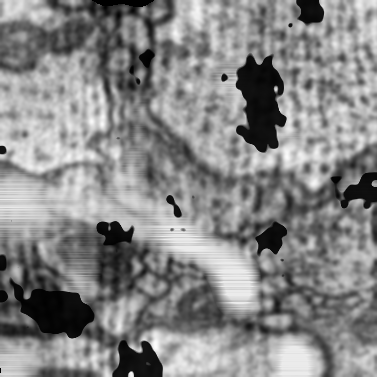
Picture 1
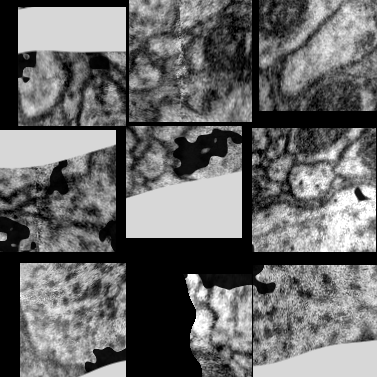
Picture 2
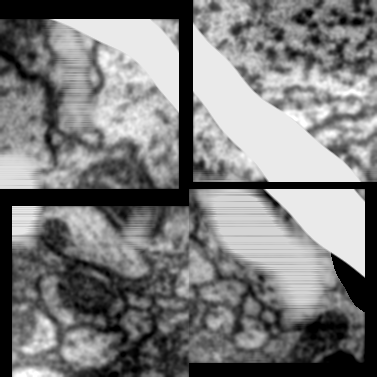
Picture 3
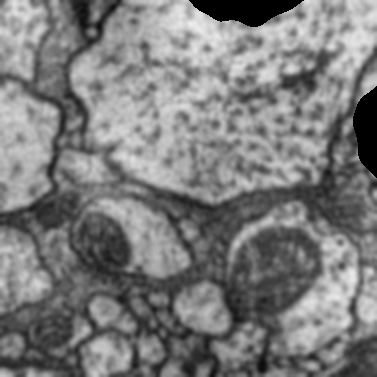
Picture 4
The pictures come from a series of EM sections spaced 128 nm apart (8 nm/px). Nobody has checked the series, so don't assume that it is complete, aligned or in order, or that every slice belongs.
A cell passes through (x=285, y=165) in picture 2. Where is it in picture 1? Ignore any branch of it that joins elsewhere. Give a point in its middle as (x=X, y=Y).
(x=150, y=284)

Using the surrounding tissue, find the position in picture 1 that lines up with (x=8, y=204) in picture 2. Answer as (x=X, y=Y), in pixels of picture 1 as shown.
(x=283, y=212)

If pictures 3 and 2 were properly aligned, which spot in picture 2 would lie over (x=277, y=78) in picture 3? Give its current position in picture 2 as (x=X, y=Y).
(x=276, y=342)

